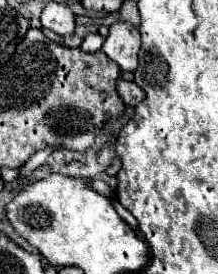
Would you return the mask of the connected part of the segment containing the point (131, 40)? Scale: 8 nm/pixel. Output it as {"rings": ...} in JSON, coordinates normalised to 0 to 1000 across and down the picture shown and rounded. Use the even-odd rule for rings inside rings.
{"rings":[[[518,84],[500,99],[500,128],[463,172],[463,186],[546,237],[555,259],[628,252],[628,193],[647,179],[638,106],[601,84]]]}

